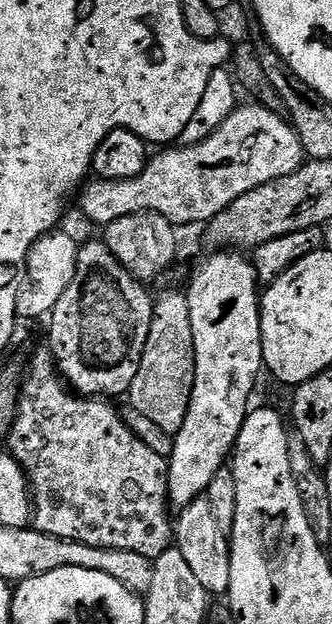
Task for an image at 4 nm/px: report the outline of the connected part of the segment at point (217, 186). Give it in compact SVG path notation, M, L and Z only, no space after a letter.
M261 102L253 103L257 104L249 104L246 108L244 108L244 106L234 108L233 113L231 113L210 136L203 138L198 144L169 146L164 150L158 151L161 153L159 153L158 156L156 153L156 155L150 159L148 166L143 170L143 174L139 174L135 178L127 178L126 180L103 180L97 178L92 181L94 184L92 184L92 182L86 183L79 196L79 199L81 199L82 214L85 215L91 223L98 224L98 226L104 226L111 222L115 222L115 218L127 218L127 214L135 214L136 212L154 212L163 218L167 218L175 226L182 226L181 224L198 224L198 226L204 226L208 224L209 221L214 220L220 212L227 210L231 206L231 202L235 202L237 198L243 194L247 194L252 188L258 188L267 182L271 182L275 178L283 178L287 174L299 170L302 164L306 163L307 157L305 154L305 147L301 144L301 138L295 129L293 129L292 123L290 123L280 111L274 110L272 107L266 106Z

